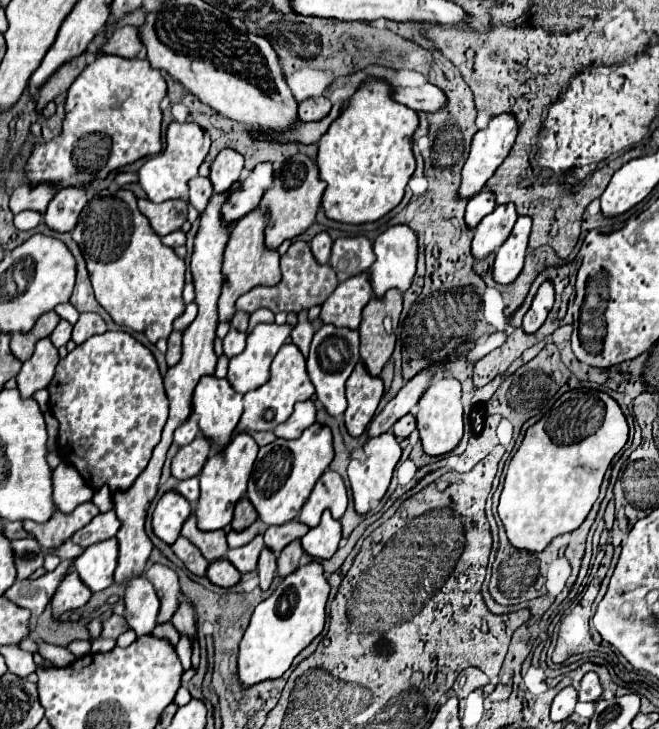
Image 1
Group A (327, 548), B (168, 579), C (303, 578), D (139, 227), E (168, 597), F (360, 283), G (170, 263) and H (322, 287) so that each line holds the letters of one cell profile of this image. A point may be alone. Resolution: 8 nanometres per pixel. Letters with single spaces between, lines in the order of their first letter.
A
B E
C
D G
F
H

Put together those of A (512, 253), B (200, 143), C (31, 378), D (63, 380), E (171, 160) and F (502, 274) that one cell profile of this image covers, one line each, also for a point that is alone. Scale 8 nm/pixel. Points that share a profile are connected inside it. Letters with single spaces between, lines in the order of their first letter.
A F
B E
C
D

